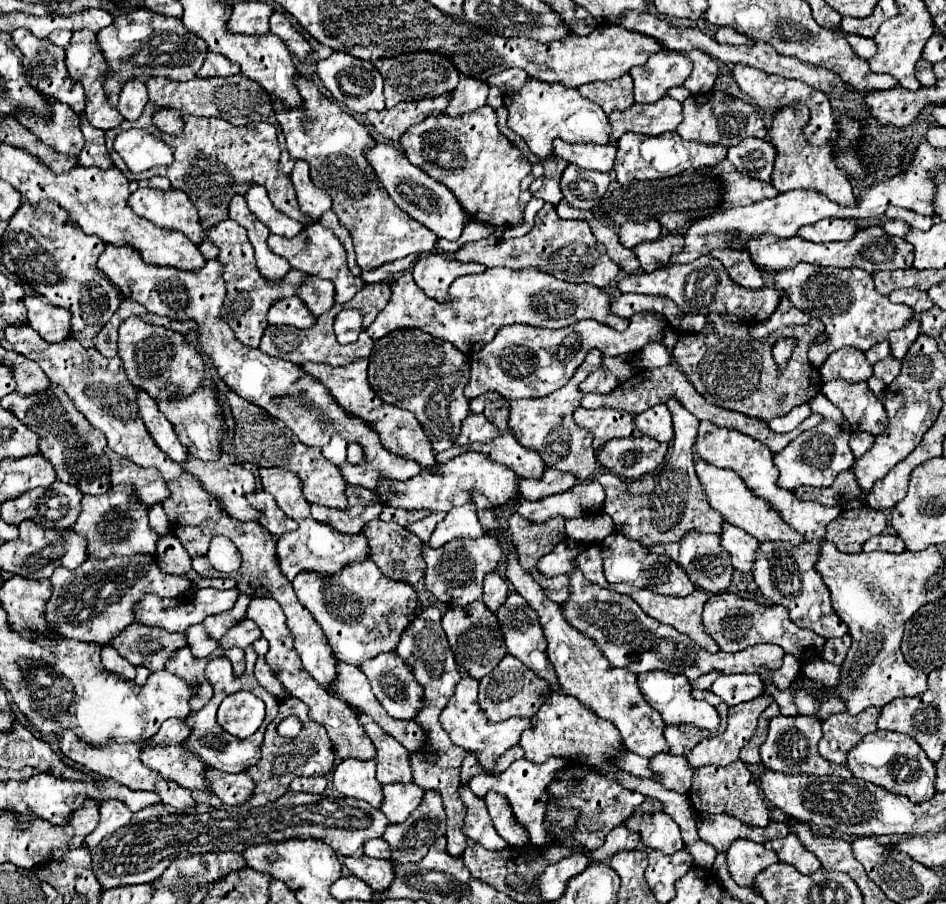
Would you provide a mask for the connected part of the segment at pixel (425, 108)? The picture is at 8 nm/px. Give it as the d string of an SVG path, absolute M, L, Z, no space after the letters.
M447 96L437 98L423 98L423 100L411 100L411 102L399 102L393 108L385 108L381 112L369 110L365 114L367 124L371 124L381 136L397 142L399 136L411 126L421 122L423 118L441 112L445 108Z

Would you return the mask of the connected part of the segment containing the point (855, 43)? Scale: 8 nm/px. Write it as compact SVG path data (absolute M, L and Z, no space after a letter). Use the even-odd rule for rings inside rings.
M843 33L853 52L855 52L859 58L867 60L867 58L871 58L871 56L877 52L875 42L873 42L871 38L861 38L861 36L855 36L855 34Z

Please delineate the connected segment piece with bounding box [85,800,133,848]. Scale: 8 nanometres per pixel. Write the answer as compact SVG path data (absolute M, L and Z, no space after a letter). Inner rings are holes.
M103 800L101 802L101 822L93 830L93 834L89 834L89 838L85 838L85 844L89 848L97 846L103 836L113 834L121 826L129 824L131 818L133 818L133 812L125 806L125 802L121 802L121 800Z

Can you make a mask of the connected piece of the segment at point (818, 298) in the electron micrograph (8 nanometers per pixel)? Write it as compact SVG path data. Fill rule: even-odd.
M801 262L791 270L777 272L775 288L783 290L789 296L791 306L825 324L827 340L809 348L809 362L815 368L821 368L825 358L843 346L853 346L865 352L871 346L887 340L889 332L907 326L915 318L915 310L905 304L893 304L887 296L879 294L873 286L871 274L859 268L841 270Z

